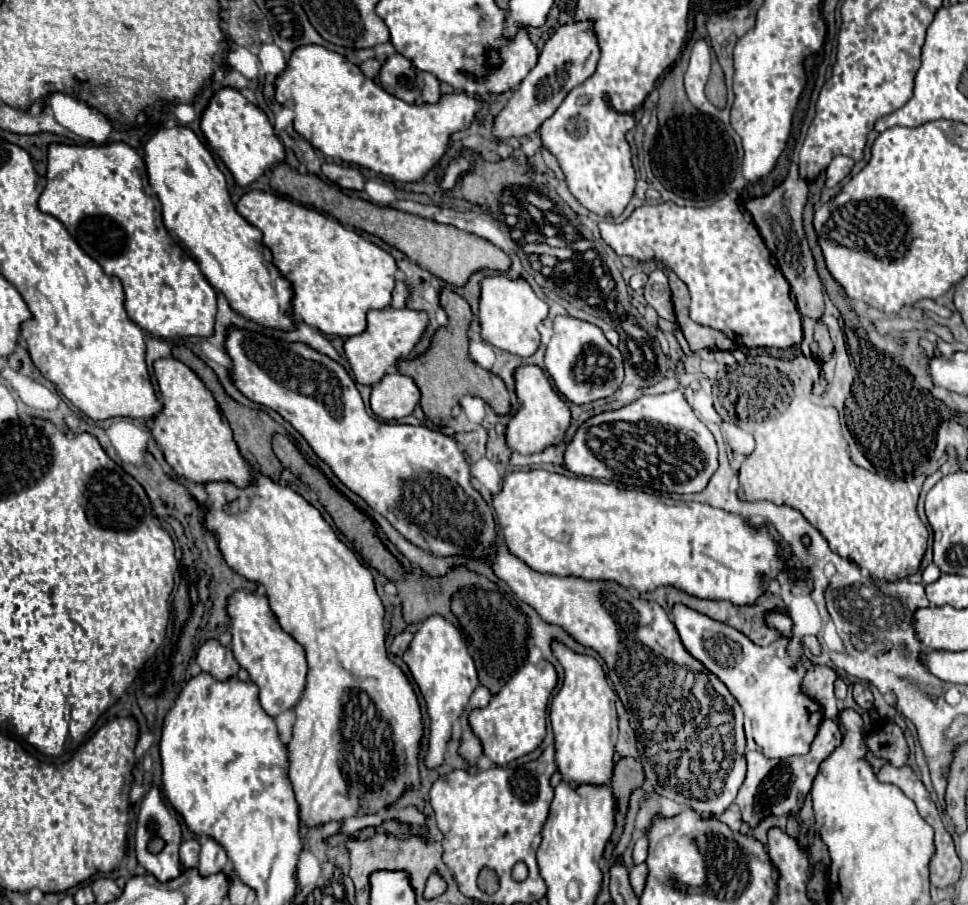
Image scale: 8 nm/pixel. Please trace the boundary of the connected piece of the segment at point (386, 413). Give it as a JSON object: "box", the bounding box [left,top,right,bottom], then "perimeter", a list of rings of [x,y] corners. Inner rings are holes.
{"box":[370,370,420,420],"perimeter":[[[390,370],[378,384],[372,386],[370,408],[380,420],[398,420],[412,414],[420,400],[420,390],[412,378]]]}

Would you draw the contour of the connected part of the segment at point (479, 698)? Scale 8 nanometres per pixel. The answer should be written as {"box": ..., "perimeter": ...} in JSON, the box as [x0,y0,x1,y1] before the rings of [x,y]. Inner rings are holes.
{"box":[466,686,490,714],"perimeter":[[[478,686],[476,690],[474,690],[474,694],[470,696],[470,702],[468,702],[468,706],[466,706],[466,714],[472,710],[472,708],[482,708],[482,706],[486,706],[488,702],[490,702],[490,690],[486,688],[486,686]]]}

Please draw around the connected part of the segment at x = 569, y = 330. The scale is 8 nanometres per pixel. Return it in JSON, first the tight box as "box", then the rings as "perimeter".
{"box":[544,316,622,404],"perimeter":[[[572,316],[554,318],[554,334],[546,346],[544,364],[556,388],[574,404],[588,404],[606,398],[614,394],[616,388],[622,384],[620,350],[606,340],[598,326]]]}

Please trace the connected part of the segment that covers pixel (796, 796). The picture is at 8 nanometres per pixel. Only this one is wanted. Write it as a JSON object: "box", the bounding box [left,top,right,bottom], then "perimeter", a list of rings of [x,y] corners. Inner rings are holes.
{"box":[736,720,842,828],"perimeter":[[[824,720],[818,728],[818,734],[814,738],[814,744],[810,746],[810,752],[804,756],[790,756],[786,760],[770,760],[761,751],[746,751],[747,763],[746,780],[736,796],[736,804],[742,810],[742,820],[754,828],[764,816],[768,814],[796,814],[804,802],[804,796],[812,788],[812,780],[818,772],[820,762],[840,744],[842,732],[834,720]]]}

